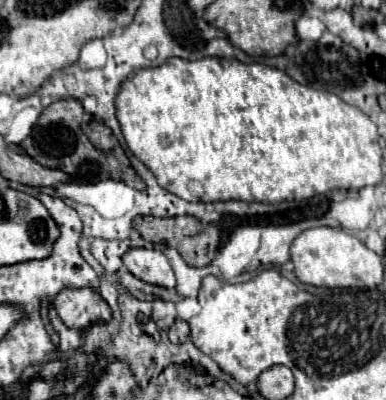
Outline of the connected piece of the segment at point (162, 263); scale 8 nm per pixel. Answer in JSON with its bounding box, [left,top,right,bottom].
[123,249,175,289]

